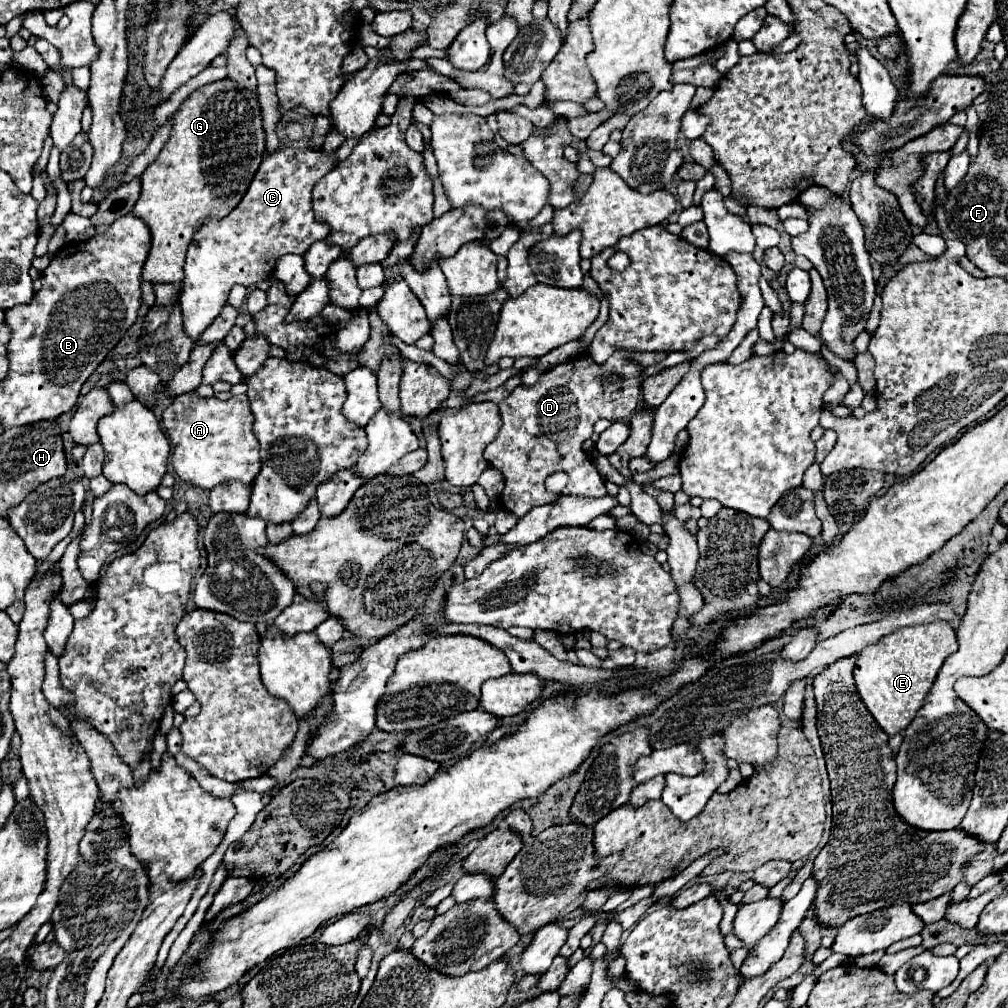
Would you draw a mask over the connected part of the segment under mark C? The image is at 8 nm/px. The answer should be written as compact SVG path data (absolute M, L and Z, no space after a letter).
M311 147L279 149L273 155L267 155L263 159L253 183L249 185L249 191L245 193L245 199L225 219L207 219L197 229L187 251L185 279L181 281L181 295L179 295L185 331L193 341L197 341L197 337L213 323L213 319L217 319L217 315L227 303L227 297L233 285L251 287L251 285L257 285L259 281L265 281L273 273L275 261L281 255L287 255L287 253L305 255L305 251L309 251L309 247L315 241L325 239L329 235L329 227L325 227L325 223L319 223L313 215L311 189L335 165L337 165L335 153L321 153L321 149L311 149Z

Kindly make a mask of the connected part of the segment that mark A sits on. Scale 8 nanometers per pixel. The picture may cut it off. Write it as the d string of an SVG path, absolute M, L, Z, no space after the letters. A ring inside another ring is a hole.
M183 393L163 411L163 427L171 439L171 463L175 473L203 489L213 489L219 483L239 479L253 483L261 469L259 443L253 435L253 413L247 395L233 395L227 401L217 397L199 397L197 393Z

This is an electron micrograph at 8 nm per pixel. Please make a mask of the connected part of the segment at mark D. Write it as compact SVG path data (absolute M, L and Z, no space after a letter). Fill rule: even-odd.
M579 357L545 371L533 387L515 387L515 391L499 403L503 425L495 441L487 445L485 459L505 477L505 489L499 495L499 505L505 511L521 519L533 507L555 503L561 495L607 495L603 477L591 459L587 459L581 445L591 437L593 425L599 419L623 421L633 415L641 391L639 369L639 365L631 363L631 377L621 377L621 383L605 387L599 381L601 375L605 375L605 367L591 367L589 371L589 357ZM555 471L565 471L569 475L569 483L561 493L549 493L545 489L545 479Z

